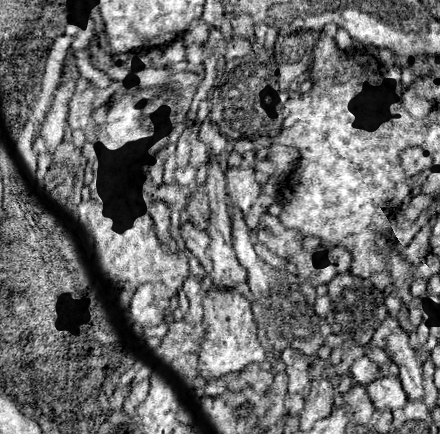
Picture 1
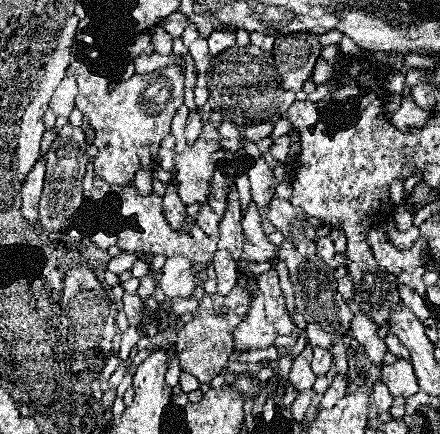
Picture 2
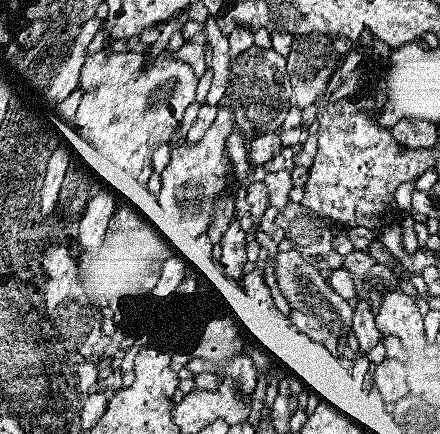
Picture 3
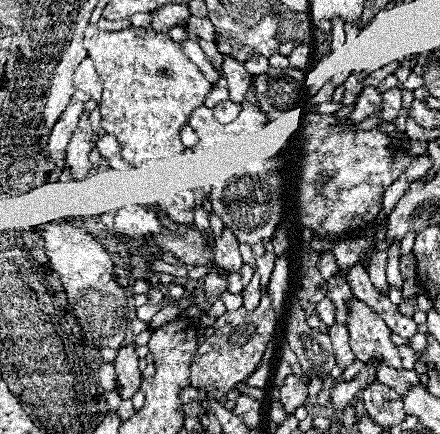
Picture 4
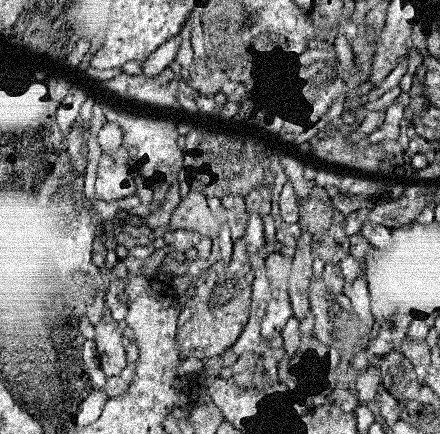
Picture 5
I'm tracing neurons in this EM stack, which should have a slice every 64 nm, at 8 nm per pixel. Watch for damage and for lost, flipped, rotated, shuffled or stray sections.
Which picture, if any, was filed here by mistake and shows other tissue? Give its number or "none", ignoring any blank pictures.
none

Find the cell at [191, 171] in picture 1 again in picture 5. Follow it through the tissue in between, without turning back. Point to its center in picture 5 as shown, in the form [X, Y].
[228, 151]

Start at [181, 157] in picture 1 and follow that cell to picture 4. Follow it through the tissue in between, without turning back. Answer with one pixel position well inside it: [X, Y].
[225, 112]

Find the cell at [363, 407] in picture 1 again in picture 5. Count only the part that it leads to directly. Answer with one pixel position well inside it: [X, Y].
[390, 408]

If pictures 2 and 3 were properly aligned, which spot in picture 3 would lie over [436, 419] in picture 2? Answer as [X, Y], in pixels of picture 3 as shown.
[421, 419]

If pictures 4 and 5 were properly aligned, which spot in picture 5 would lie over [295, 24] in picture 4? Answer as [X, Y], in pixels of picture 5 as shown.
[270, 40]

